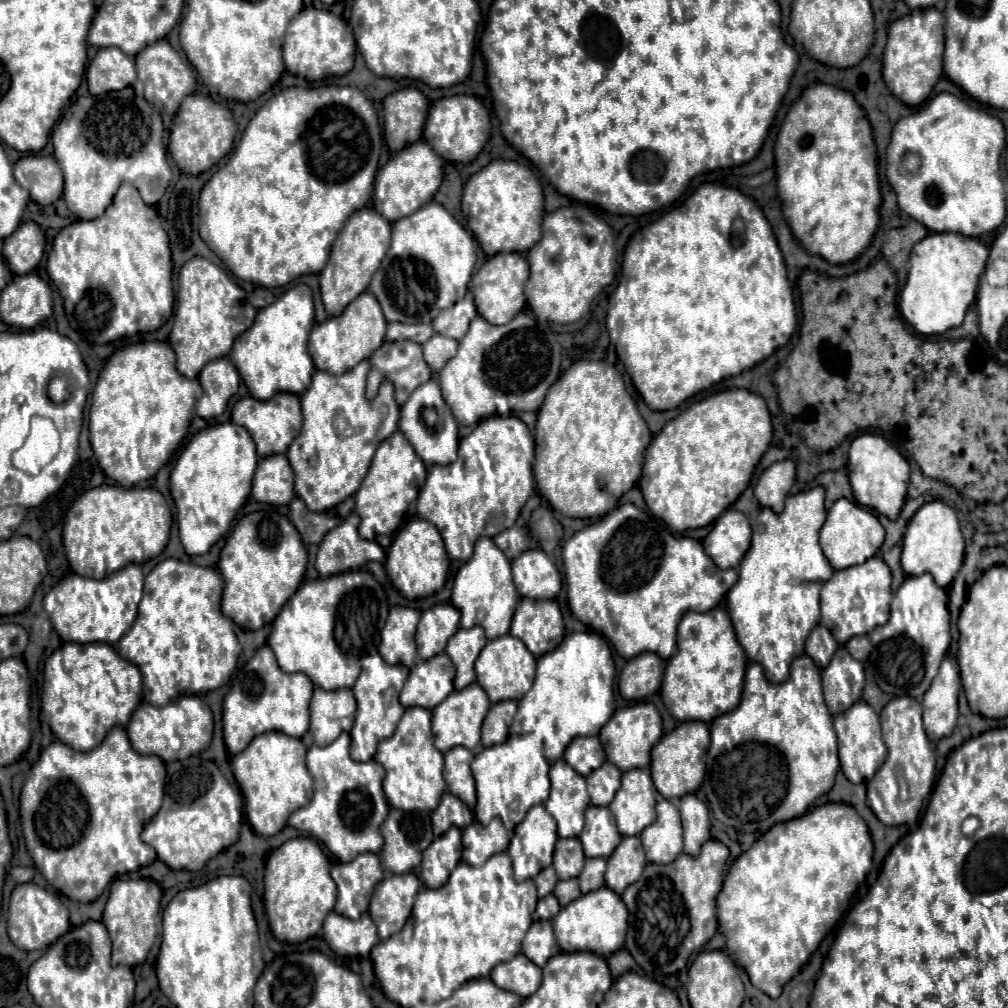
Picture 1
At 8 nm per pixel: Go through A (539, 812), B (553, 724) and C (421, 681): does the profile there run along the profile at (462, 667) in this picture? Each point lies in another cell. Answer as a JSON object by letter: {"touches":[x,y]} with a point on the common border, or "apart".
{"A":"apart","B":"apart","C":{"touches":[454,666]}}

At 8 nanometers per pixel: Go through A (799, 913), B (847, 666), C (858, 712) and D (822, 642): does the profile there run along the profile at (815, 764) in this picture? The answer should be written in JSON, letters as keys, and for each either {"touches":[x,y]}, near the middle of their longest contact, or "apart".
{"A":{"touches":[788,819]},"B":{"touches":[823,694]},"C":{"touches":[837,742]},"D":{"touches":[812,660]}}

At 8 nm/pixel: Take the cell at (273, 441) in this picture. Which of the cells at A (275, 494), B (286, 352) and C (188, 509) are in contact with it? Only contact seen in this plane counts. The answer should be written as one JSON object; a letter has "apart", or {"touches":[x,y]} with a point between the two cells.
{"A":{"touches":[271,454]},"B":{"touches":[274,395]},"C":{"touches":[249,435]}}

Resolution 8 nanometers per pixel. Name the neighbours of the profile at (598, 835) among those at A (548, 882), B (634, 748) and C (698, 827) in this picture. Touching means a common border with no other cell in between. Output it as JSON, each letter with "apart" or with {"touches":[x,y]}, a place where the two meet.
{"A":"apart","B":"apart","C":"apart"}

